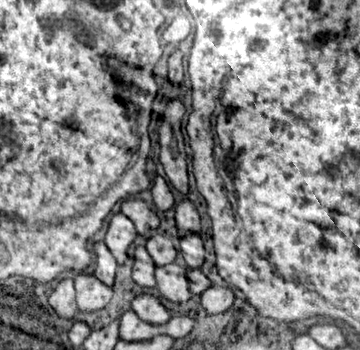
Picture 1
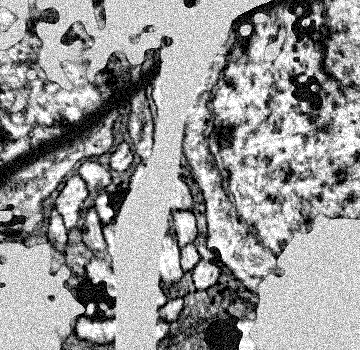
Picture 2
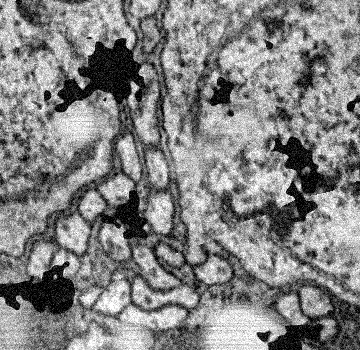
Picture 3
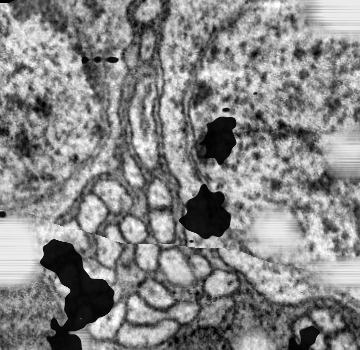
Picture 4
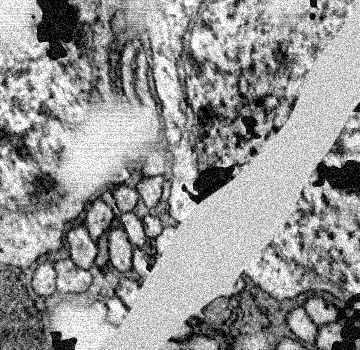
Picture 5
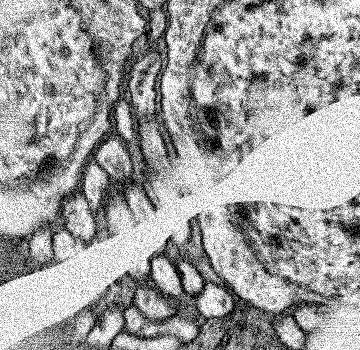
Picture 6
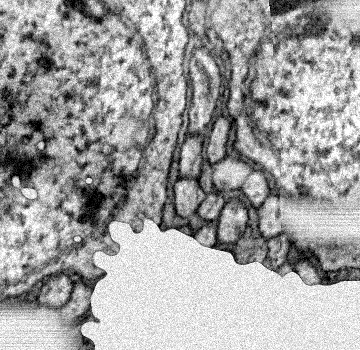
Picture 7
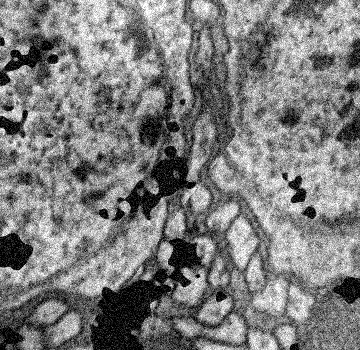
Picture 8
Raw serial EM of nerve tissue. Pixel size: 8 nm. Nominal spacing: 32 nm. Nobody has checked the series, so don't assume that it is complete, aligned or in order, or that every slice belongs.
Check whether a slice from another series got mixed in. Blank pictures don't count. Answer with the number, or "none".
none

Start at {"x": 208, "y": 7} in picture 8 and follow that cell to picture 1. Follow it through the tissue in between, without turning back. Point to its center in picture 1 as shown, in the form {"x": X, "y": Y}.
{"x": 179, "y": 31}

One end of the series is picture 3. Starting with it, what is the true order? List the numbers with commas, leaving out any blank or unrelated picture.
3, 7, 6, 5, 4, 1, 2, 8

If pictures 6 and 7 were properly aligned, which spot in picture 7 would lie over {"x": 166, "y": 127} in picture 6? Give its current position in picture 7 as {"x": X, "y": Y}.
{"x": 176, "y": 148}

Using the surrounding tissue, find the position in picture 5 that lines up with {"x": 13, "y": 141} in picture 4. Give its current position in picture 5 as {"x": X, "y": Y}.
{"x": 14, "y": 144}

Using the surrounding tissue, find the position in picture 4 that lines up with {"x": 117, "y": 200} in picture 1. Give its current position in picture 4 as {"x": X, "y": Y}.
{"x": 89, "y": 182}

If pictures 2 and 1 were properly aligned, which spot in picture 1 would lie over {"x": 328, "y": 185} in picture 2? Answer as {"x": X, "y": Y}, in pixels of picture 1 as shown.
{"x": 321, "y": 182}

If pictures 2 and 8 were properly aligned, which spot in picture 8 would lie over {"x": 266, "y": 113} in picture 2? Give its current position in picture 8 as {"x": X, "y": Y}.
{"x": 109, "y": 113}

